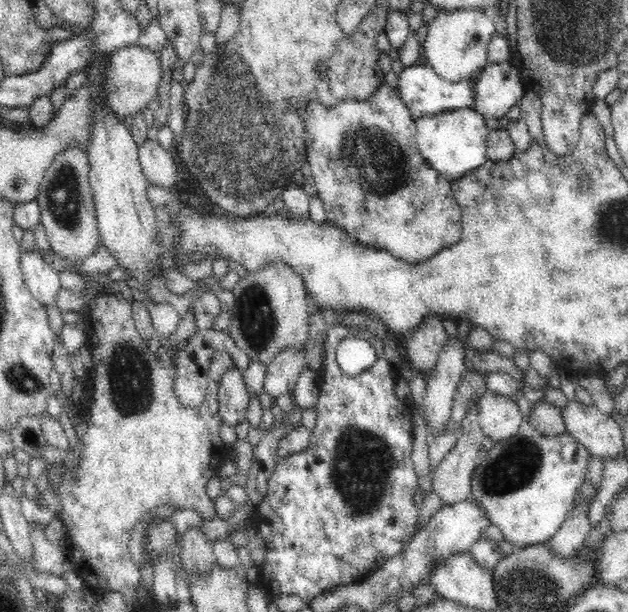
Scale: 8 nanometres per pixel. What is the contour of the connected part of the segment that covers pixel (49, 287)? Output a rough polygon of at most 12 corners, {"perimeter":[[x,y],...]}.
{"perimeter":[[22,251],[20,269],[30,293],[56,305],[59,273],[40,251]]}

